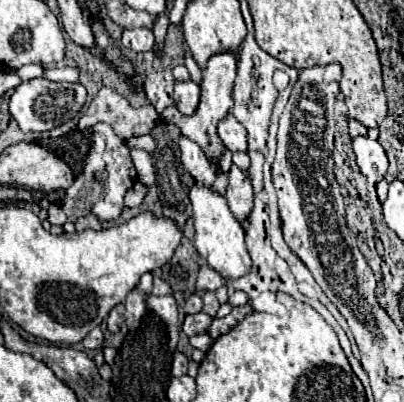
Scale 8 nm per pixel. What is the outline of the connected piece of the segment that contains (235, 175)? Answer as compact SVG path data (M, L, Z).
M232 165L228 173L228 191L226 191L226 201L234 217L244 223L252 211L252 183L246 173L242 173L236 165Z

